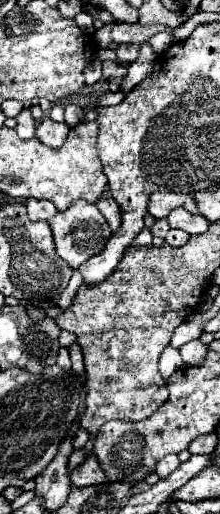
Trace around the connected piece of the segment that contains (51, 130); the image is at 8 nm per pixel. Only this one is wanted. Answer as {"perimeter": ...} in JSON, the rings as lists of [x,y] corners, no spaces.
{"perimeter":[[[44,118],[36,128],[36,138],[50,148],[60,148],[66,140],[68,130],[70,130],[68,124],[58,124],[52,118]]]}

